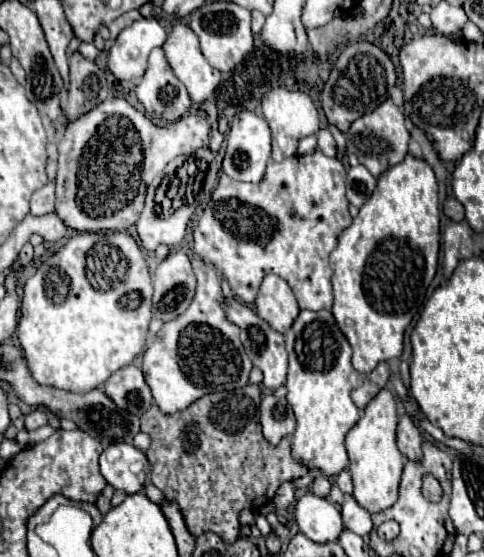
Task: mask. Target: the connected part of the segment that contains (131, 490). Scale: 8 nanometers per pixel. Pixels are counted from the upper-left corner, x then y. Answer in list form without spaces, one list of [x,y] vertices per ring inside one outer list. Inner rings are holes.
[[[112,443],[100,455],[100,473],[108,485],[126,495],[140,493],[148,481],[150,463],[144,451],[130,443]]]

